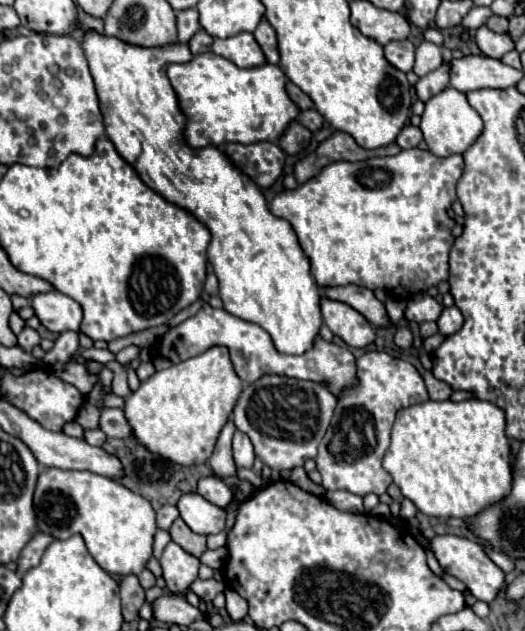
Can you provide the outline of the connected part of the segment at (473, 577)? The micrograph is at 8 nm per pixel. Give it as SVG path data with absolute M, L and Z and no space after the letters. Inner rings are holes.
M441 535L441 537L433 537L431 539L431 549L435 551L435 557L441 565L441 569L453 577L457 577L459 581L465 583L465 587L479 599L485 603L491 603L497 593L503 589L505 583L505 573L487 557L485 547L477 541L465 539L465 537L457 537L457 535Z

